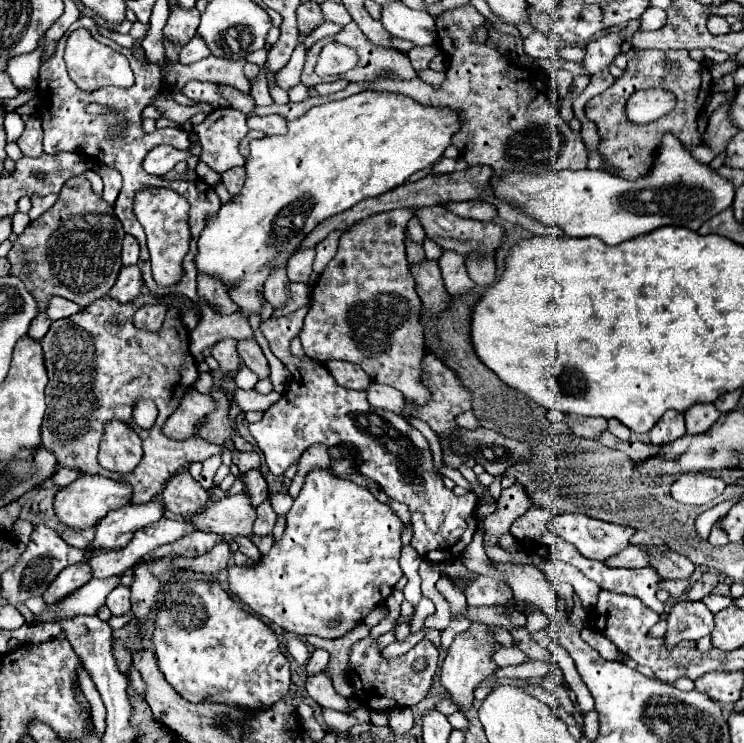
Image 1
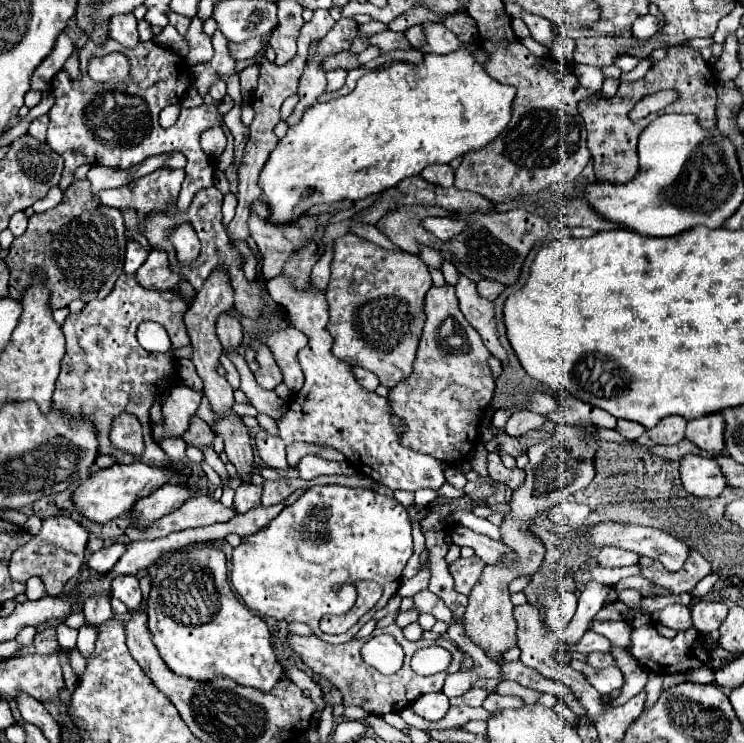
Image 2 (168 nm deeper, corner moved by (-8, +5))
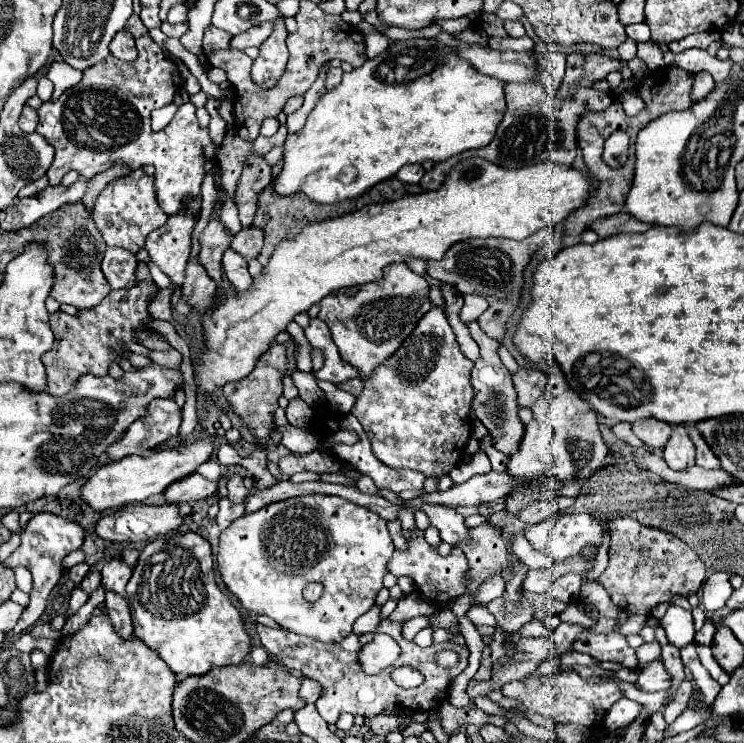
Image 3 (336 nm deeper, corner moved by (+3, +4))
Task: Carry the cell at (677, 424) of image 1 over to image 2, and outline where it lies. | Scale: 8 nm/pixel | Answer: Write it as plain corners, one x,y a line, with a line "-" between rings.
668,415
646,433
656,445
676,445
684,439
684,429
686,429
686,419
680,419
680,415

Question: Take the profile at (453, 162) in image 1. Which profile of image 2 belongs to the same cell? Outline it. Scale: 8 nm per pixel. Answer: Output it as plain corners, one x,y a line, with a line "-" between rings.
428,165
420,177
434,183
434,185
444,185
444,187
450,187
452,185
452,175
454,175
454,169
450,165

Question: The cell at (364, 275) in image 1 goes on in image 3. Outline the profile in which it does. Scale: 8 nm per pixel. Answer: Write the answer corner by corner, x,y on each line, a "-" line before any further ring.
391,264
389,268
385,268
383,278
377,284
361,284
357,288
345,288
345,292
331,292
329,296
325,296
319,304
321,306
319,318
329,326
331,338
333,338
335,346
339,348
341,358
347,364
351,364
353,368
357,368
359,378
365,380
375,372
377,366
381,366
385,360
389,360
389,356
393,356
393,352
397,352
397,348
401,348
405,338
417,326
417,320
431,308
427,292
429,292
429,284
425,282
423,276
409,270
407,264

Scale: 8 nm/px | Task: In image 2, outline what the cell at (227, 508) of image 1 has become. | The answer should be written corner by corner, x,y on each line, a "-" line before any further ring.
198,495
198,497
188,499
188,503
184,503
174,513
168,513
160,517
158,521
150,523
146,529
140,529
138,525
128,525
124,533
130,541
156,539
156,537
166,537
174,531
184,531
190,527
204,527
204,525
228,521
234,515
236,515
234,509
224,507
220,501
210,501
208,495

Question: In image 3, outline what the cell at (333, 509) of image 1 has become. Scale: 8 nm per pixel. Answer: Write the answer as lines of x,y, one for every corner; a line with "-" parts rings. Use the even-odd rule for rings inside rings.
309,494
275,502
253,514
237,518
221,532
217,568
229,592
237,596
249,612
265,614
291,632
321,640
325,644
337,644
351,634
353,622
373,608
375,596
383,588
383,576
389,572
387,564
393,552
395,544
387,530
385,518
339,496
-
307,582
321,582
325,586
325,592
317,602
307,602
303,598
303,588

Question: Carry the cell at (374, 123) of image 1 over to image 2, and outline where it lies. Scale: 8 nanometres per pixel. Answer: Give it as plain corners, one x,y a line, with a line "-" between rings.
454,51
454,53
448,53
448,55
424,55
424,63
392,63
384,69
376,69
376,71
370,71
366,75
362,75
356,83
356,89
352,93
348,93
346,97
338,97
338,99
332,99
332,101
326,101
326,103
316,103
314,107
310,107
302,121
294,127
288,129
286,137
278,141
276,149
272,151
268,163
264,165
262,173
260,173
260,187
262,187
262,193
264,197
270,201
270,221
272,223
280,223
280,225
286,225
294,219
298,219
308,207
312,205
332,205
332,203
338,203
338,201
344,201
344,199
350,199
350,201
360,201
360,199
366,199
370,195
376,195
380,191
386,191
390,187
394,187
396,183
400,183
402,179
406,177
412,177
412,175
418,175
424,167
428,165
434,165
434,163
450,163
452,159
456,157
462,157
470,151
478,151
482,147
486,147
490,141
494,141
502,129
510,123
510,117
512,117
512,101
516,97
516,89
512,85
502,85
498,81
494,81
486,71
484,67
476,65
472,55
468,55
468,51

